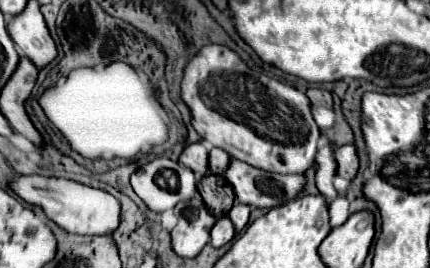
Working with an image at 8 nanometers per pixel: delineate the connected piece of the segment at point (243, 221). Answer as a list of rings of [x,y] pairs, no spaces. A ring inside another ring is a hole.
[[[235,201],[233,209],[229,211],[229,217],[231,217],[231,221],[233,221],[233,225],[235,225],[237,231],[241,231],[241,229],[247,225],[247,221],[249,221],[249,211],[251,211],[251,209],[249,209],[247,205]]]

